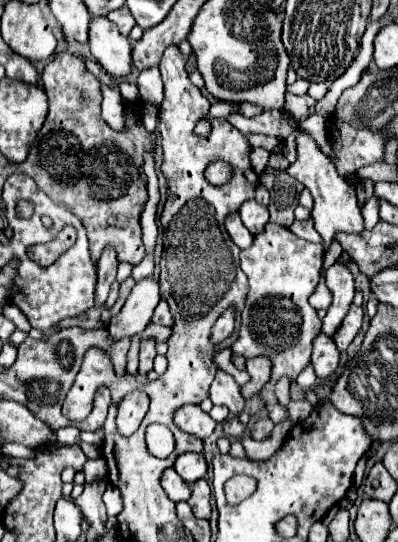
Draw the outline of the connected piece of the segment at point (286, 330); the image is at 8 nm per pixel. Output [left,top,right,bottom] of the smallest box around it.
[230,224,322,424]

